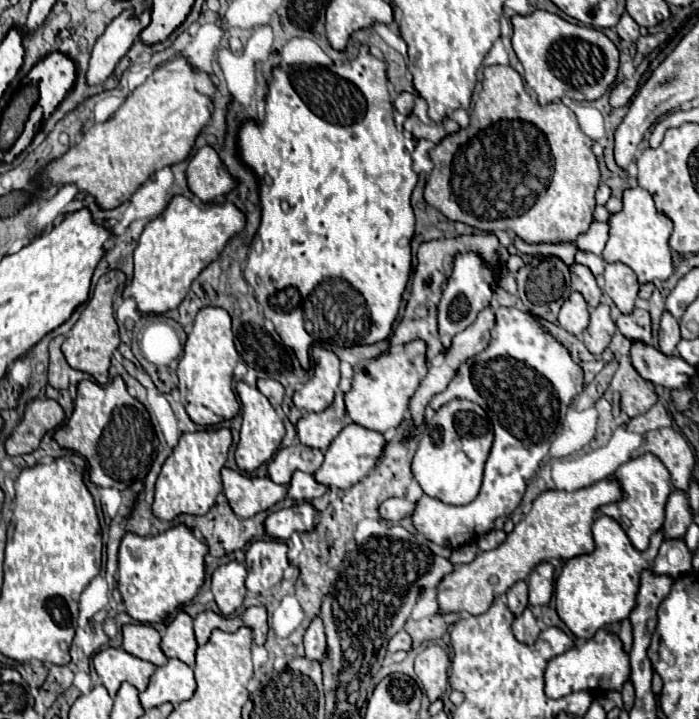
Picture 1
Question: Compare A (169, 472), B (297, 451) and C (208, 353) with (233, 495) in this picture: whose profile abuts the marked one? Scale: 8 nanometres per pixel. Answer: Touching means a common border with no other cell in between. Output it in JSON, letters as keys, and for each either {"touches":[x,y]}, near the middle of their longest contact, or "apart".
{"A":{"touches":[221,479]},"B":{"touches":[276,482]},"C":"apart"}

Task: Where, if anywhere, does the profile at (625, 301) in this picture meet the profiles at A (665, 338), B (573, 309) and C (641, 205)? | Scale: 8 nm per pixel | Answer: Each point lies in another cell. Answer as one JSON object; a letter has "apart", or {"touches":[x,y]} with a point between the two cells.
{"A":"apart","B":"apart","C":{"touches":[630,268]}}

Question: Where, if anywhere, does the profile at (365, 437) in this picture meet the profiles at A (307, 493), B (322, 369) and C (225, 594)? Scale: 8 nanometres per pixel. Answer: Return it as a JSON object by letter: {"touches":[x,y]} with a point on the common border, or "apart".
{"A":{"touches":[319,482]},"B":"apart","C":"apart"}

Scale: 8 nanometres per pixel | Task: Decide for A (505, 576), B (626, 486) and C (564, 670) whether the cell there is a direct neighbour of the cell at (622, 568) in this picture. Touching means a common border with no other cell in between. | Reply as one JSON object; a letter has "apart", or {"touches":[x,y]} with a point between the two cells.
{"A":{"touches":[592,538]},"B":{"touches":[626,533]},"C":{"touches":[594,633]}}

